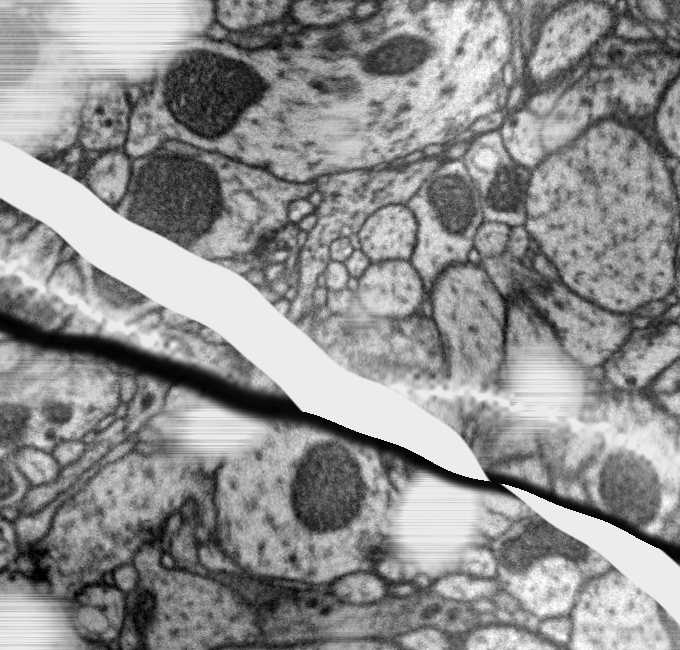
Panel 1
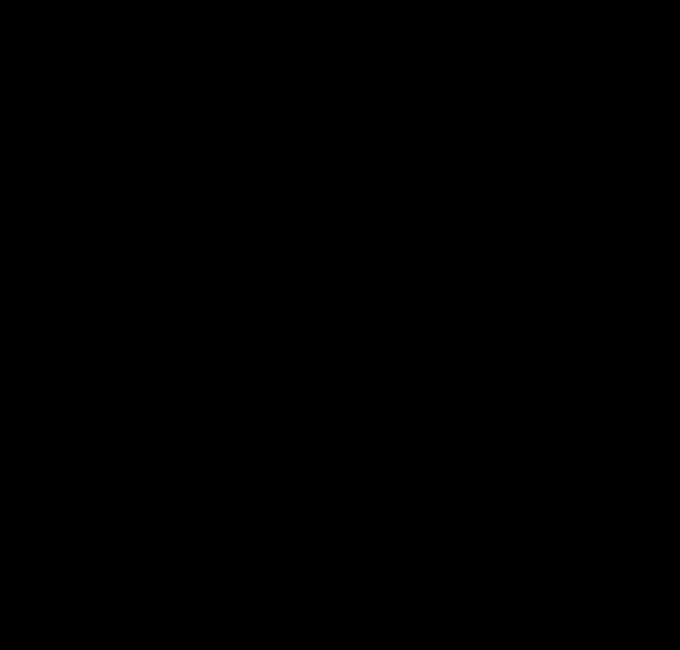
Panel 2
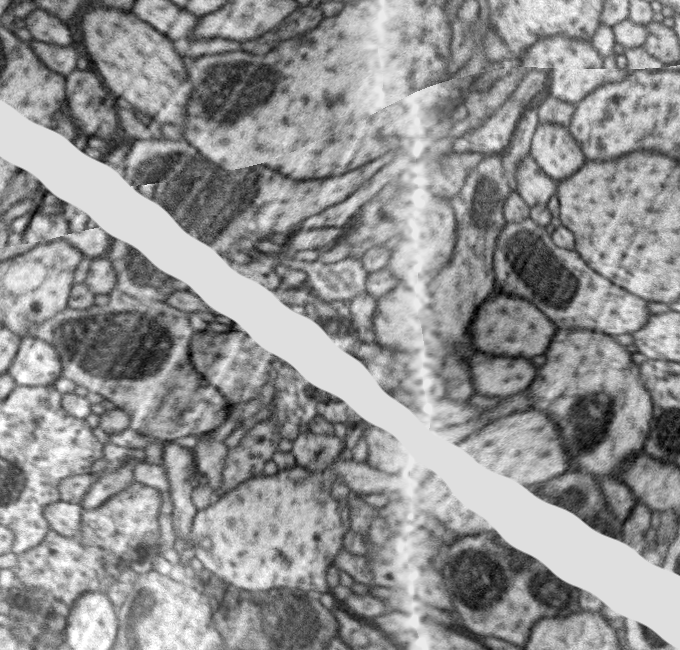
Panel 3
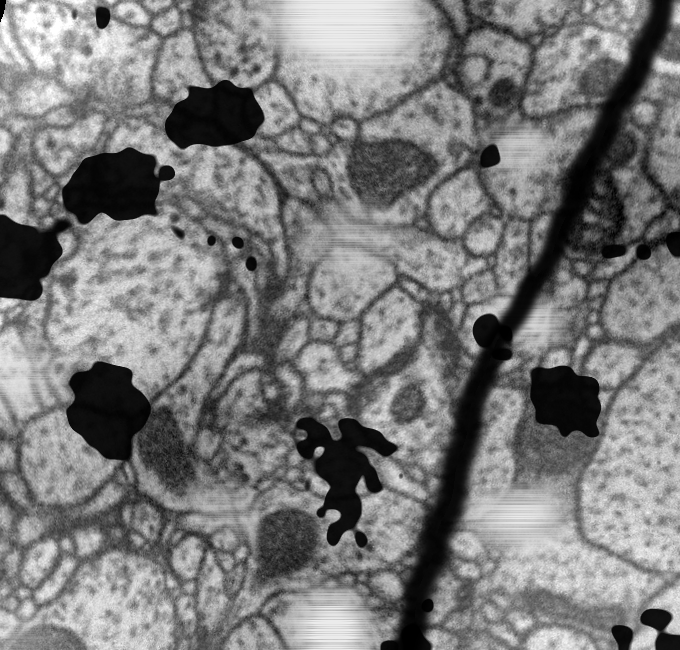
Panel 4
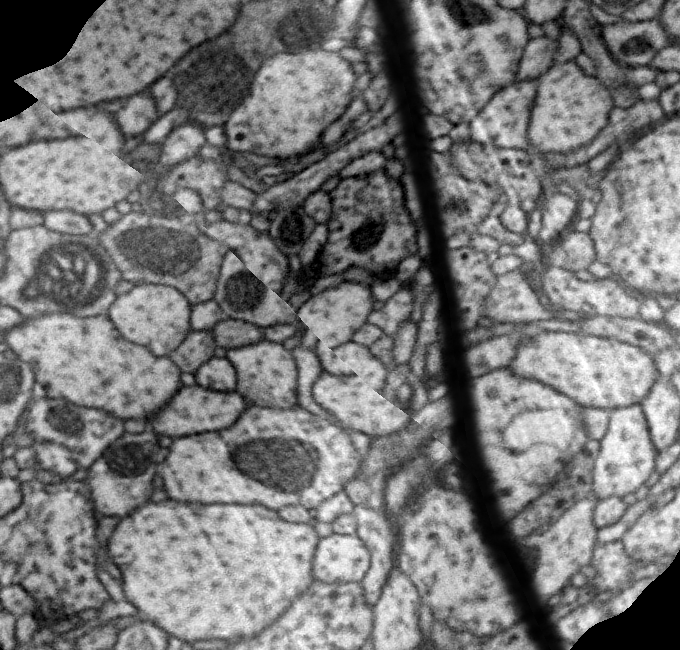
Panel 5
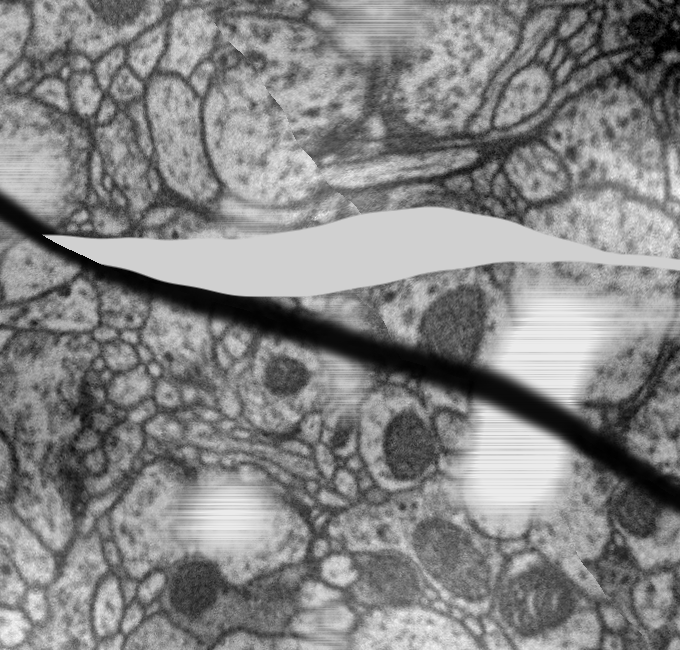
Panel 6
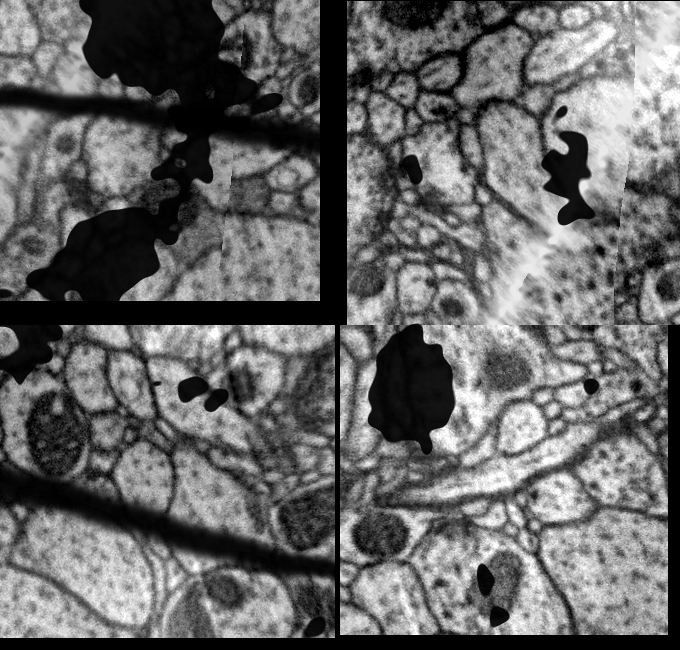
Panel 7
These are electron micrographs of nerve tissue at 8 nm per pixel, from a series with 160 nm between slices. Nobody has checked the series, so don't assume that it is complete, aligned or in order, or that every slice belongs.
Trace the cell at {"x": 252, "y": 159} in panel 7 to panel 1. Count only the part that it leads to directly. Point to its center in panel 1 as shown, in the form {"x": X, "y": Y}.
{"x": 322, "y": 502}

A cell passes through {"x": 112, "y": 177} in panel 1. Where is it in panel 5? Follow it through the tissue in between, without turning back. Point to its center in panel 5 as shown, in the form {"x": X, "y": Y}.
{"x": 558, "y": 210}

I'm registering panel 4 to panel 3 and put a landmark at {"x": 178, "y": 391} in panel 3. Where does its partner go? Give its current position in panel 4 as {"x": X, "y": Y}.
{"x": 366, "y": 523}

